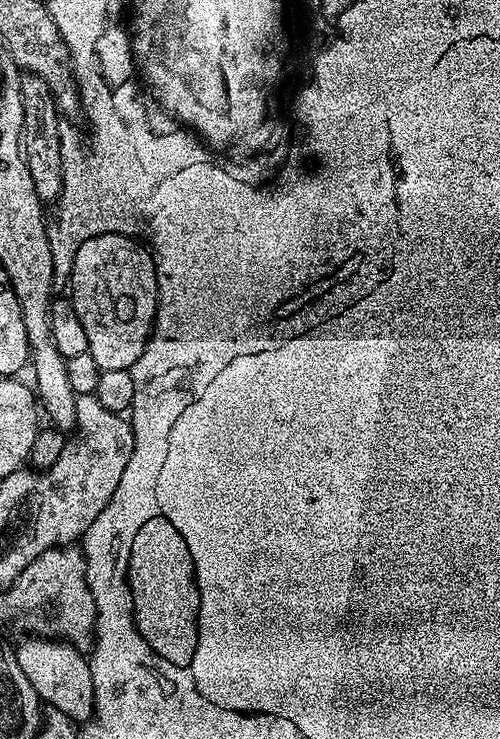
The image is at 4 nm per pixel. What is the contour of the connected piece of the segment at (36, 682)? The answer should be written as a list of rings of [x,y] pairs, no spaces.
[[[29,635],[21,639],[14,655],[18,666],[22,666],[22,674],[26,674],[26,682],[34,686],[41,701],[47,707],[62,710],[73,722],[87,722],[92,719],[94,702],[94,678],[90,674],[90,666],[85,653],[79,648],[65,644],[62,640],[54,640],[43,636]]]

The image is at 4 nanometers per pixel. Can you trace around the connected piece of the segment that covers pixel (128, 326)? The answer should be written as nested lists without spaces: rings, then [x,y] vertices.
[[[117,232],[98,234],[78,246],[78,254],[72,263],[70,299],[74,306],[74,314],[78,314],[78,322],[82,322],[82,330],[86,330],[88,352],[94,362],[98,362],[101,372],[131,370],[134,362],[138,362],[138,358],[142,356],[142,350],[152,334],[152,323],[156,320],[156,264],[152,260],[151,251],[147,247],[139,248],[136,242],[133,237]]]

